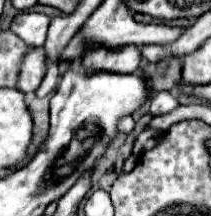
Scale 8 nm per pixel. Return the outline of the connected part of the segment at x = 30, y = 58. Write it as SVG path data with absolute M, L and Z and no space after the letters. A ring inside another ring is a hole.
M45 48L29 50L21 62L21 70L19 70L19 78L17 78L17 90L21 90L23 94L35 92L35 88L41 84L45 72L47 72L45 62L47 62Z

